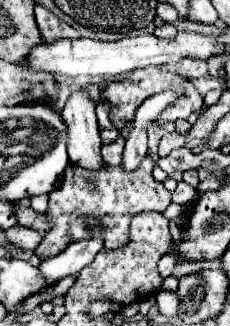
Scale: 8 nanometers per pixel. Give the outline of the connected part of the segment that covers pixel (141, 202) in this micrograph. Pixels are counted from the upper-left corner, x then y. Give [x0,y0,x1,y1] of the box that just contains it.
[34,153,172,259]

